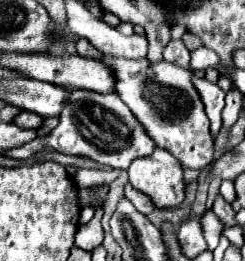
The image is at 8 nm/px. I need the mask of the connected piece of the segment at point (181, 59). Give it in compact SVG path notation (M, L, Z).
M171 39L171 41L169 41L169 45L163 49L163 59L165 59L167 63L177 63L177 65L181 65L181 67L191 69L191 67L189 67L189 51L187 51L187 47L181 43L181 39Z

